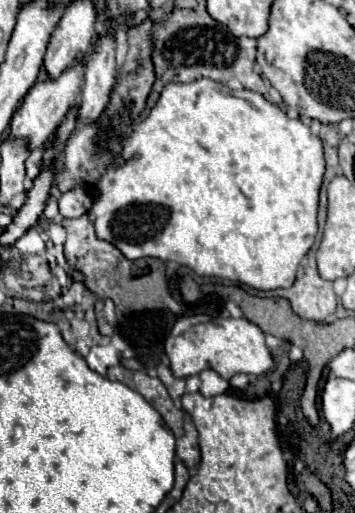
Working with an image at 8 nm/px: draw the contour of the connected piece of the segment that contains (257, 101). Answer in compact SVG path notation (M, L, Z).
M200 78L188 84L166 84L150 116L134 128L128 140L124 140L122 162L110 166L102 176L102 182L98 182L94 188L92 216L94 216L96 236L112 242L130 260L136 260L142 256L154 256L160 260L174 260L194 270L198 276L228 278L228 280L248 284L256 290L290 288L296 280L296 272L302 258L308 254L308 250L316 240L316 232L318 232L316 206L318 206L318 190L324 178L324 168L326 168L326 160L324 160L322 140L314 136L310 128L300 120L288 118L286 112L282 112L272 102L268 102L262 94L246 88L230 90L226 84L220 84L208 78Z

